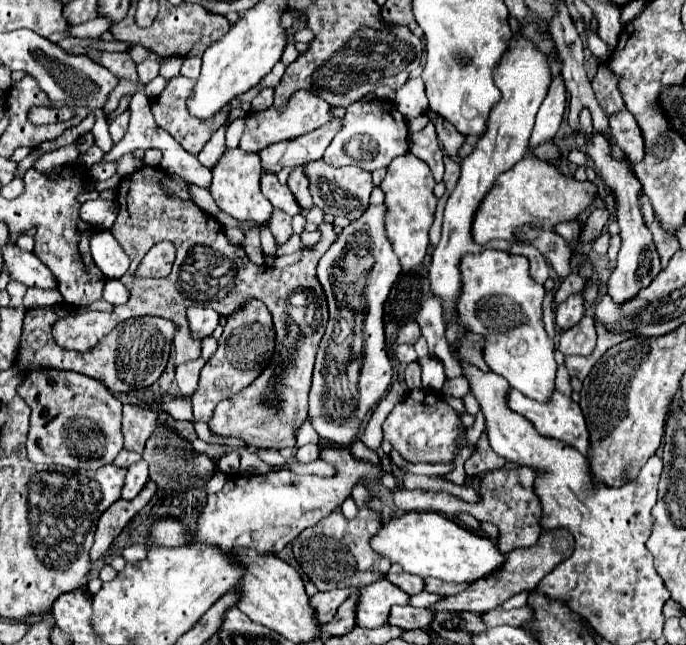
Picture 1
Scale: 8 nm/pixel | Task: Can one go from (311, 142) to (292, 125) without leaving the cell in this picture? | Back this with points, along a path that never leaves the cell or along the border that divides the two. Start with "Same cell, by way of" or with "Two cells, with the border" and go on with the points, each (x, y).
Two cells, with the border (273, 145), (280, 141), (289, 141), (290, 139), (301, 137), (314, 129), (318, 129), (318, 127), (322, 127), (322, 125), (330, 124), (330, 122)

